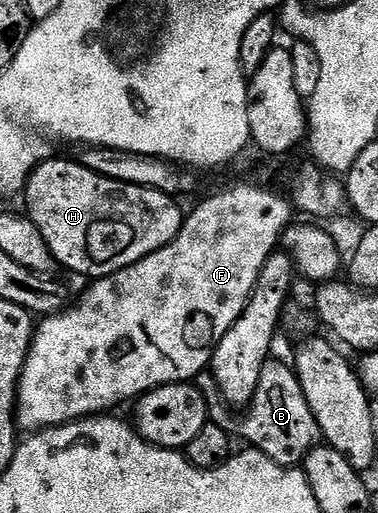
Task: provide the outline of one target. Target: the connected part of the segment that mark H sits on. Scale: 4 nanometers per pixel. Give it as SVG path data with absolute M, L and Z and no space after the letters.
M76 159L44 161L41 165L39 162L28 176L22 200L28 204L26 216L32 220L34 227L38 227L38 231L42 231L42 239L46 239L46 247L50 247L57 266L65 265L70 272L81 273L87 279L108 277L166 247L183 229L186 216L175 196L150 187L106 179Z

